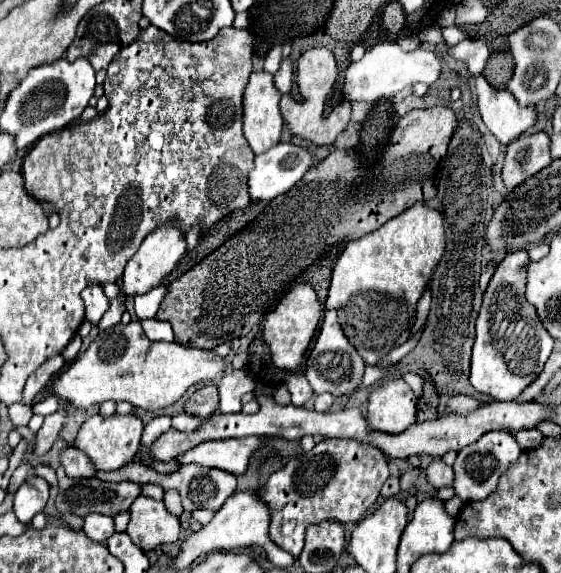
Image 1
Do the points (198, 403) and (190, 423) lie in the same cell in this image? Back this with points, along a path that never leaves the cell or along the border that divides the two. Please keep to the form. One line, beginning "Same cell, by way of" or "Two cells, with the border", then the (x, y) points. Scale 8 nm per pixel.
Two cells, with the border (184, 411), (195, 416), (207, 417), (219, 409)

